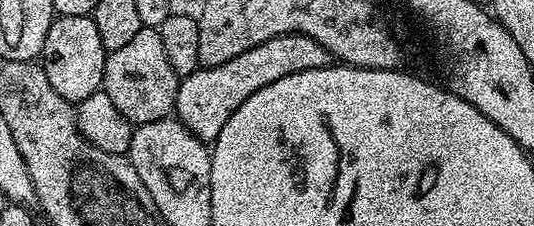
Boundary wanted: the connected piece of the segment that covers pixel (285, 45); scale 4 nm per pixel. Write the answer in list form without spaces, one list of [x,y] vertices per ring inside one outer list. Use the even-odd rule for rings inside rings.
[[[280,35],[271,37],[271,41],[263,41],[263,45],[255,45],[255,49],[247,49],[247,53],[239,53],[239,57],[231,57],[223,65],[214,67],[198,66],[197,70],[184,76],[177,85],[176,118],[180,119],[188,131],[199,137],[206,145],[213,144],[223,133],[223,125],[231,121],[231,113],[251,97],[263,85],[271,85],[271,81],[279,81],[279,77],[287,77],[291,73],[303,73],[303,69],[323,69],[330,66],[331,56],[319,41],[311,41],[306,35]]]

